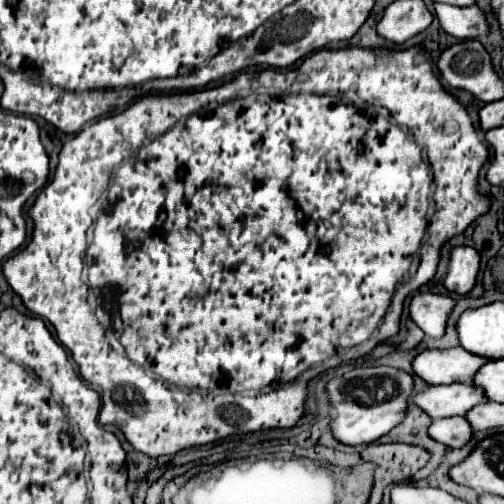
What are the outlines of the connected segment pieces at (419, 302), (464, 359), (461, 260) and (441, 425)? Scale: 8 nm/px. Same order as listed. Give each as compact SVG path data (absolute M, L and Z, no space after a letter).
M420 292L410 302L410 316L416 322L416 326L424 330L426 336L440 338L444 336L446 320L452 308L454 300L450 296Z
M456 346L456 348L418 352L416 356L412 356L412 370L426 384L452 384L452 382L470 382L472 374L484 362L488 360L470 354L462 346Z
M456 246L450 252L444 286L456 294L468 294L474 286L480 256L472 246Z
M452 416L452 418L432 420L428 426L428 434L436 442L442 442L450 448L460 448L470 440L472 428L462 416Z

